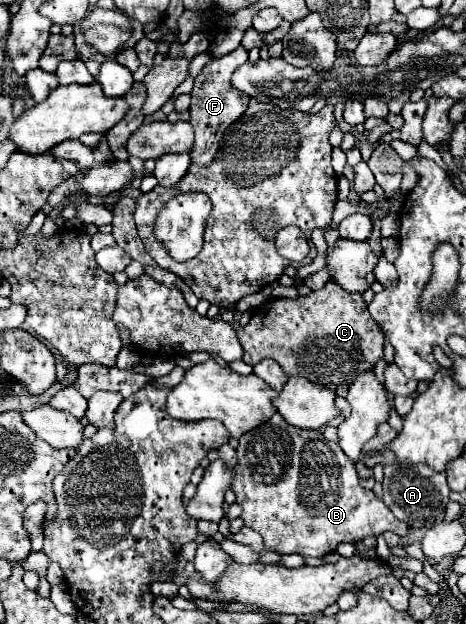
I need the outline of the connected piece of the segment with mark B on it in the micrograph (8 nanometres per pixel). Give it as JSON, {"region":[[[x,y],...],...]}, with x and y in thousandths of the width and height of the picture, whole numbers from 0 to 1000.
{"region":[[[590,660],[573,676],[513,702],[509,728],[513,769],[504,766],[500,788],[521,814],[517,830],[599,888],[697,891],[732,869],[766,869],[822,853],[869,859],[878,849],[800,785],[770,779],[762,744],[689,689],[633,686]]]}

